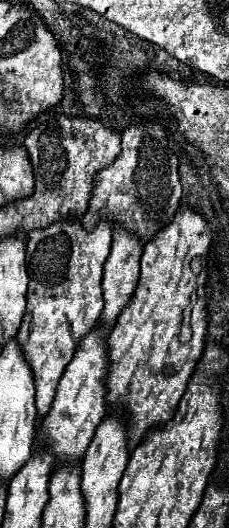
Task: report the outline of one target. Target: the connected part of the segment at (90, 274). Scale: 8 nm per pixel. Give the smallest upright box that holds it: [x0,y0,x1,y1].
[18,220,112,416]

